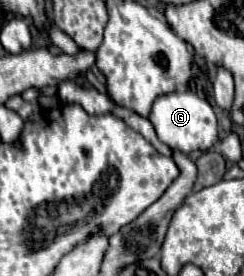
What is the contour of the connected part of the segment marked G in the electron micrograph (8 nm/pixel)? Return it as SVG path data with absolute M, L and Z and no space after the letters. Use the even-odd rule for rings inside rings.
M176 90L172 94L164 94L156 98L148 120L152 122L158 138L170 146L172 150L180 150L184 154L190 152L206 152L218 142L218 126L216 126L216 114L208 100L198 98L192 90Z

